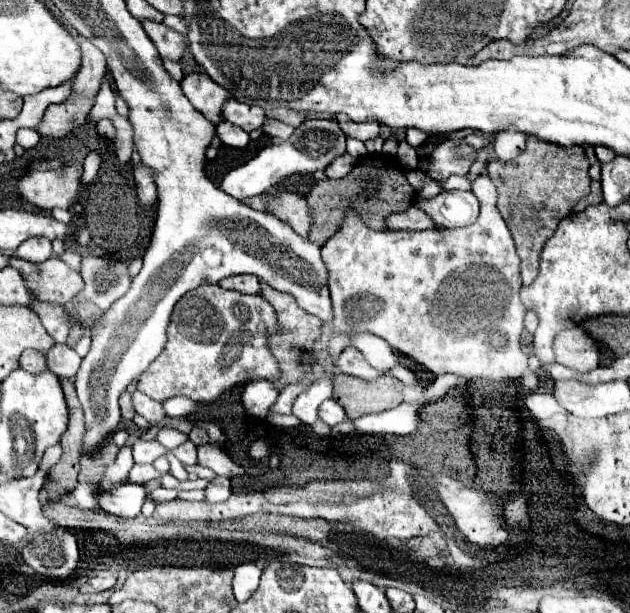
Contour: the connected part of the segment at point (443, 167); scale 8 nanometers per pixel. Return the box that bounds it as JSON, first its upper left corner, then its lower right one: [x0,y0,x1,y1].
[420,132,490,182]

